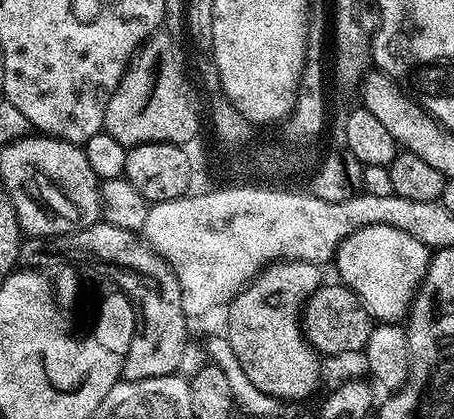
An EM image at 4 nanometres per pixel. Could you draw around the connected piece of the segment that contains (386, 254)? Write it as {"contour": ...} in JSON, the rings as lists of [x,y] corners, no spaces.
{"contour":[[[368,225],[364,229],[356,229],[356,233],[338,246],[337,278],[357,293],[371,320],[398,323],[410,313],[410,305],[422,285],[431,254],[431,248],[404,233],[404,229],[396,229],[392,225]]]}

